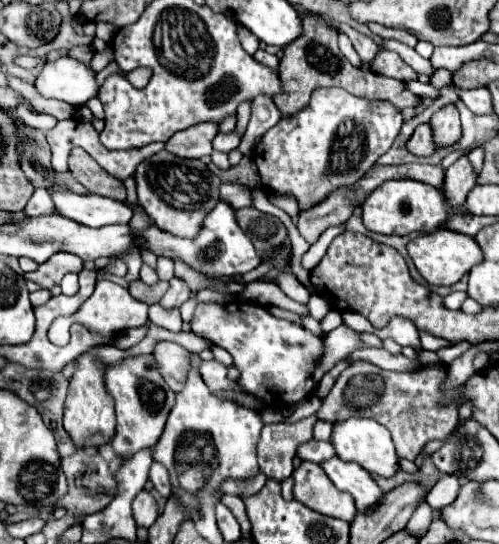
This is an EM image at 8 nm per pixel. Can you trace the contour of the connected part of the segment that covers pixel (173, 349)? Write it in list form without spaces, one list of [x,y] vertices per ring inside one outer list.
[[[172,342],[156,344],[156,350],[152,354],[168,388],[172,392],[180,392],[186,382],[186,374],[190,370],[192,354],[186,348],[180,348],[178,344],[172,344]]]

